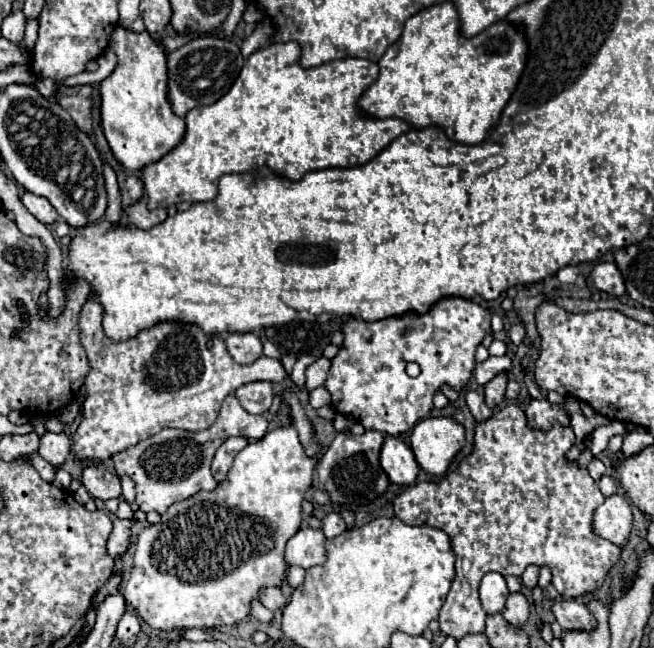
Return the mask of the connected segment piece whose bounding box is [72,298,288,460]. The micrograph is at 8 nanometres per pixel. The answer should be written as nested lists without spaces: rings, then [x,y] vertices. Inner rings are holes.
[[[92,298],[84,304],[80,314],[80,340],[88,354],[90,372],[84,380],[86,400],[82,408],[82,422],[72,436],[72,456],[76,460],[108,460],[114,454],[138,444],[140,440],[154,436],[162,428],[184,428],[192,432],[206,430],[216,422],[222,400],[228,394],[234,394],[242,384],[256,380],[282,382],[288,376],[280,358],[260,356],[254,364],[248,366],[234,362],[222,336],[208,336],[194,324],[160,322],[150,330],[142,330],[132,340],[114,344],[102,330],[102,306],[98,306],[98,302]]]

